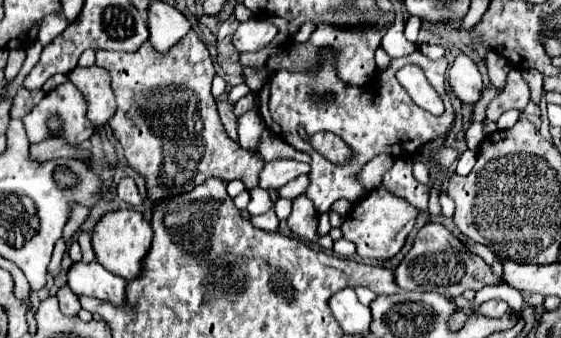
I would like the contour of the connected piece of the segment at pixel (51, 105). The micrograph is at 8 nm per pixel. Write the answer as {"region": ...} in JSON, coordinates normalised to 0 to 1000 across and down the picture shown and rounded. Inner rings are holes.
{"region":[[[128,243],[107,249],[103,260],[89,266],[71,296],[71,308],[61,314],[61,325],[53,337],[43,343],[50,414],[75,420],[75,414],[89,408],[89,391],[82,379],[82,355],[93,337],[103,337],[114,361],[107,408],[118,408],[128,426],[146,426],[150,414],[157,414],[171,391],[168,367],[157,349],[150,349],[153,320],[157,314],[153,314],[146,272]]]}

